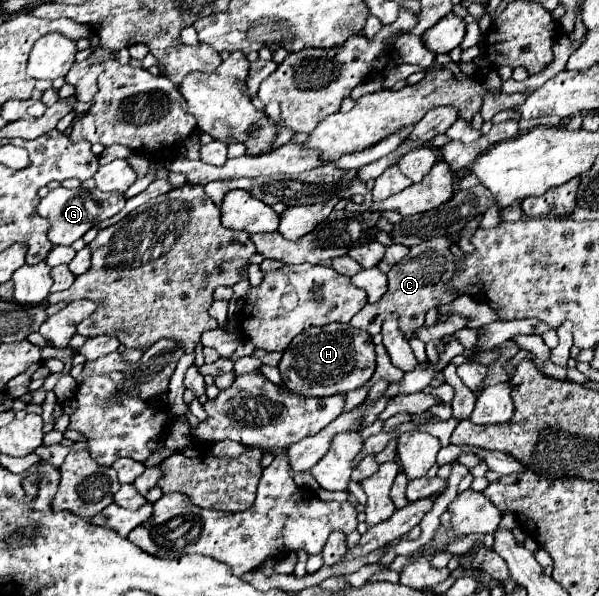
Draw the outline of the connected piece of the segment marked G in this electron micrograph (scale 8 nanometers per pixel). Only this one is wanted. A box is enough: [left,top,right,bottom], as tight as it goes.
[37,187,125,245]

